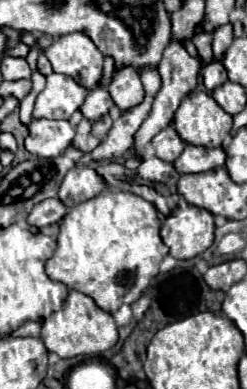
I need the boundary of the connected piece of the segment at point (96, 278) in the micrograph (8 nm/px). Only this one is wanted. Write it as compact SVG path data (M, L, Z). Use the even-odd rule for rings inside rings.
M103 191L67 211L61 221L57 249L47 261L45 271L53 281L83 291L103 311L115 313L123 303L139 299L149 281L159 273L159 263L169 253L159 229L161 221L151 203L131 193Z

